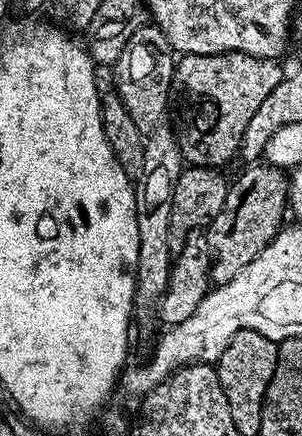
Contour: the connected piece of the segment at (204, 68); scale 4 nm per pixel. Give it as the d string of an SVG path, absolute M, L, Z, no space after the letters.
M237 51L230 53L222 53L221 55L180 55L178 62L174 67L174 91L180 94L180 103L184 108L180 111L180 127L175 128L176 144L180 146L180 152L184 158L185 164L194 167L210 167L213 169L223 168L223 163L228 163L232 158L237 158L240 150L240 142L246 133L246 125L250 125L250 117L254 117L254 113L258 113L258 109L262 105L262 101L266 101L266 97L270 97L270 93L274 93L276 86L285 79L286 71L280 68L281 64L274 59L259 59L258 57L250 57L243 55Z

